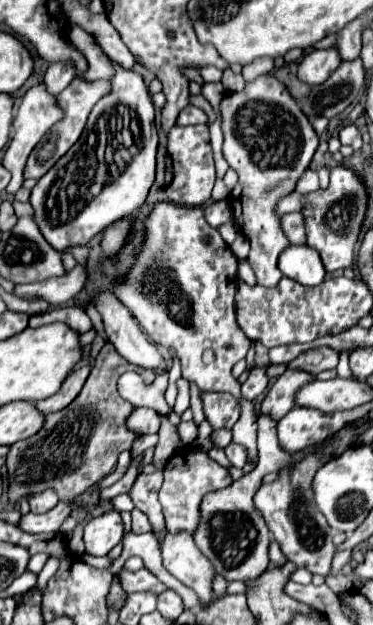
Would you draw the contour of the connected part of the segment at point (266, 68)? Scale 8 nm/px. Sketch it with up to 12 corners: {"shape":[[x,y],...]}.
{"shape":[[268,57],[256,59],[242,69],[248,83],[274,69],[274,61]]}

